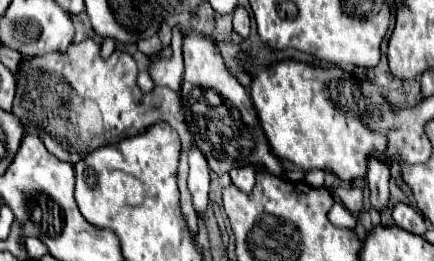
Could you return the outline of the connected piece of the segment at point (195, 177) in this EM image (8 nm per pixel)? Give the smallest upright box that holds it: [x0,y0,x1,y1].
[189,144,209,216]

